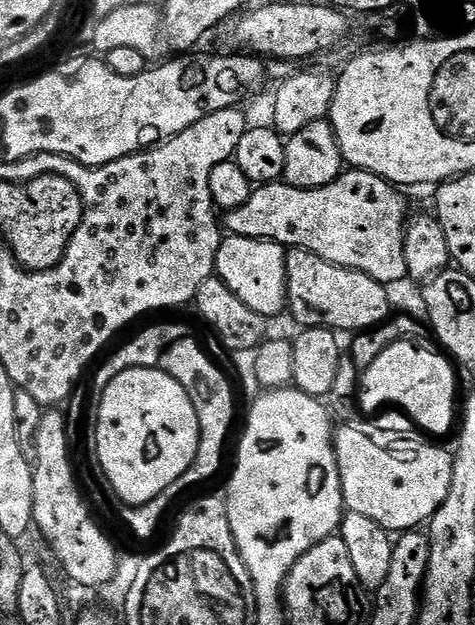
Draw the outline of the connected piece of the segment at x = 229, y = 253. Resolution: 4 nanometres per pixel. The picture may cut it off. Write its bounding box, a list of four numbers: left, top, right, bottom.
[215,234,289,320]

